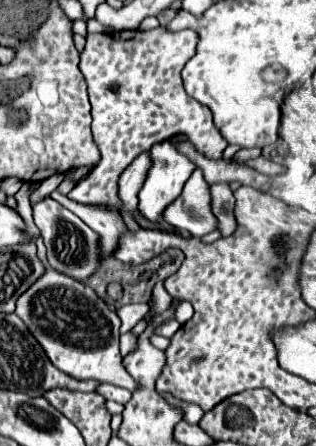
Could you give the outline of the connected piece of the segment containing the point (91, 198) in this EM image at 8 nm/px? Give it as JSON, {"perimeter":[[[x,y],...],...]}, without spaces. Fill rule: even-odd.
{"perimeter":[[[162,26],[148,32],[122,30],[112,34],[88,34],[86,48],[80,54],[80,70],[88,84],[94,118],[92,134],[102,158],[92,172],[72,188],[68,194],[70,200],[90,206],[112,206],[120,212],[120,174],[136,156],[178,134],[188,136],[196,150],[206,158],[222,160],[228,142],[214,126],[212,112],[186,94],[180,76],[184,64],[196,54],[196,44],[198,34],[194,30],[168,32]],[[112,84],[120,86],[118,92],[110,92]]]}

